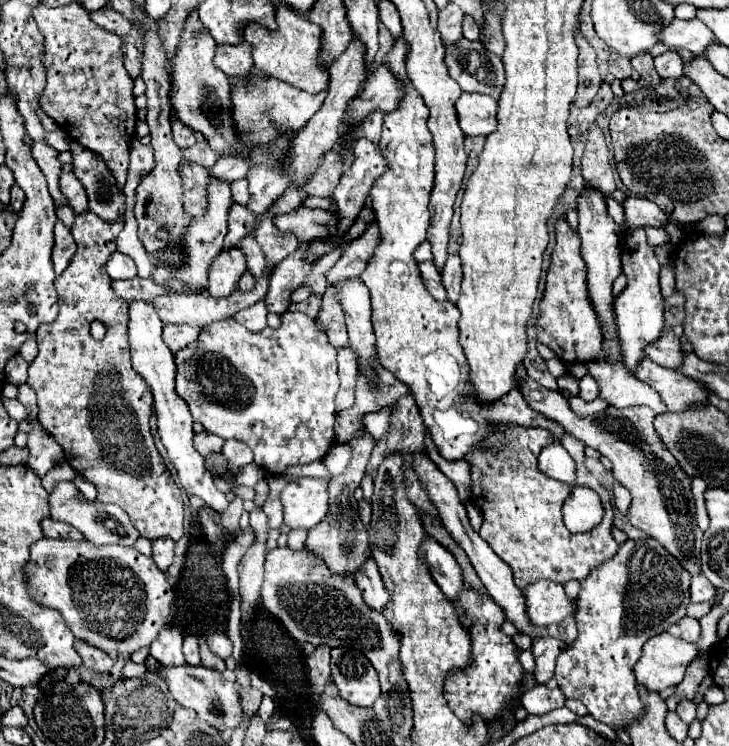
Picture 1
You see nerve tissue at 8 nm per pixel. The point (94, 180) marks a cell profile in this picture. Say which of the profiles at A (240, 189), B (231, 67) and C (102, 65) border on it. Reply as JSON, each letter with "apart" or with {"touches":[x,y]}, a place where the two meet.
{"A":"apart","B":"apart","C":{"touches":[91,150]}}

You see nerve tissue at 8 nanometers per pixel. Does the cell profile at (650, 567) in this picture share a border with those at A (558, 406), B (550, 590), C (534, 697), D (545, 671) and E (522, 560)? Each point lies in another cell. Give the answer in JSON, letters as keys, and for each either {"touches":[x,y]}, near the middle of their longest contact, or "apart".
{"A":{"touches":[665,549]},"B":{"touches":[575,607]},"C":{"touches":[562,692]},"D":{"touches":[556,660]},"E":{"touches":[601,562]}}

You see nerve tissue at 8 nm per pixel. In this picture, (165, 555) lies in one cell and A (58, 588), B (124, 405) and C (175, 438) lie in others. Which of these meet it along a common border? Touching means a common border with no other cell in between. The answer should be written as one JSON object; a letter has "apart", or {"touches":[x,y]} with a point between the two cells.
{"A":{"touches":[157,565]},"B":{"touches":[164,536]},"C":"apart"}

